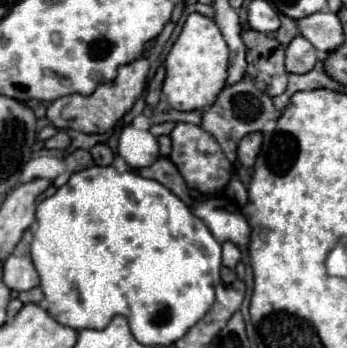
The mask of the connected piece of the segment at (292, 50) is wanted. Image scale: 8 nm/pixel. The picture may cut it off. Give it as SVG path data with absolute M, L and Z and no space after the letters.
M297 35L285 49L285 69L287 73L309 73L317 63L315 47L301 35Z

